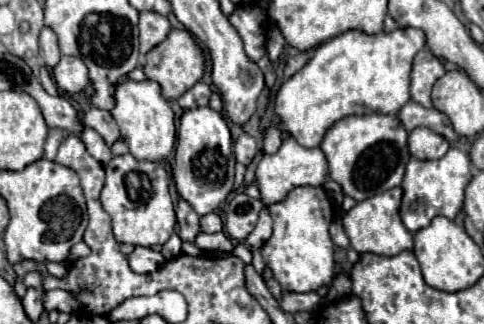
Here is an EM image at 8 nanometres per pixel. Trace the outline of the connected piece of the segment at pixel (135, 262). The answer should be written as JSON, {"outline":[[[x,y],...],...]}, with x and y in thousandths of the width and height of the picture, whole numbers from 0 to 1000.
{"outline":[[[283,759],[275,772],[275,784],[262,790],[262,802],[267,802],[271,833],[283,846],[320,840],[341,815],[341,796],[333,790],[333,778],[316,772],[316,765],[295,765],[295,759]]]}

